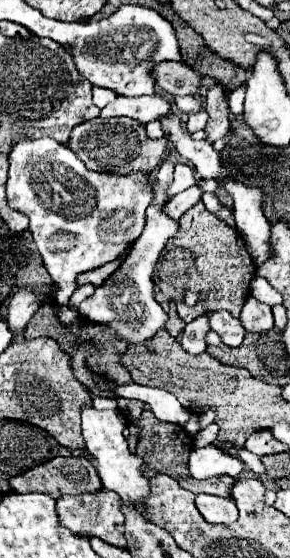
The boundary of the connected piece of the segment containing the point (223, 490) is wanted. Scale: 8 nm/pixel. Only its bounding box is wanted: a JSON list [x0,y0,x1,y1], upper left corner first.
[179,475,235,499]

